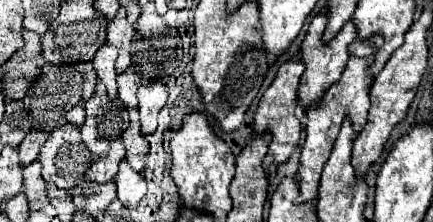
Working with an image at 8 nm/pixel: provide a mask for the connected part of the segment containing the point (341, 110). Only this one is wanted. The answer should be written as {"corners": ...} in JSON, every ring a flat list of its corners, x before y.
{"corners":[[349,57,349,63,347,63,341,79,333,87,329,87,323,101,315,109,309,109,309,113,307,113,307,139,305,139,305,145,301,149,301,159,299,159,299,175,297,175,299,197,297,197,297,203,307,203,307,201,317,199,321,171,325,167,325,161,329,159,329,153,333,149,333,141,337,139,337,133,339,133,343,121,345,119,351,121,355,135,365,127,367,111,369,111,369,85,371,85,371,77,367,75,369,63,371,63,371,57,367,57,367,59]]}

